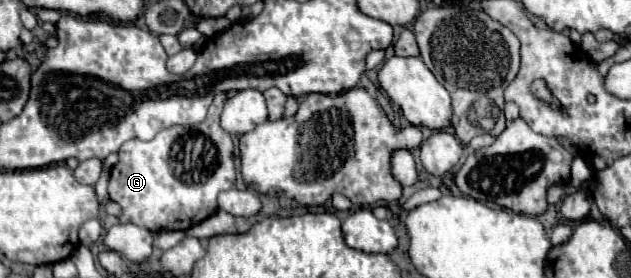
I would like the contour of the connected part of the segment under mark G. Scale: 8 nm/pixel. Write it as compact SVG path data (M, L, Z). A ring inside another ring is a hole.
M217 93L209 113L203 123L193 127L173 127L159 131L151 141L131 139L125 141L119 149L119 161L111 169L109 179L109 197L123 207L123 215L119 217L123 223L143 225L151 231L187 231L189 227L201 223L209 215L217 211L217 195L223 189L233 189L235 185L235 163L233 163L233 141L227 131L219 125L219 115L223 111L223 103L227 93Z

